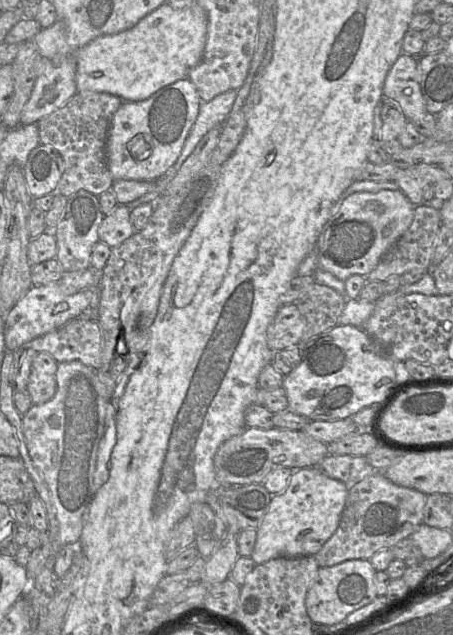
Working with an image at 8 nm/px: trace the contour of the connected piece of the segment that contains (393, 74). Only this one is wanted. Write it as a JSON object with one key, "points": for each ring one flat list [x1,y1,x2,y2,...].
{"points":[[401,53,387,73,383,94,399,104,408,121,422,117,427,110,420,88,418,59]]}

